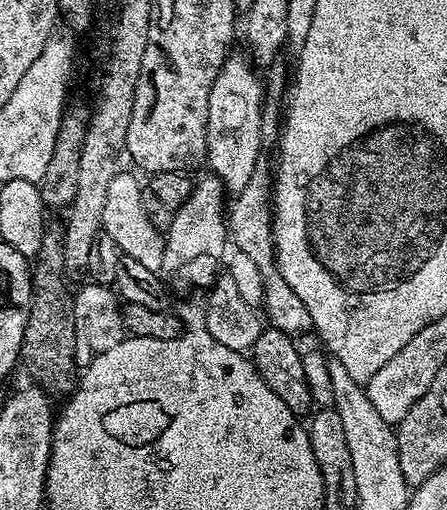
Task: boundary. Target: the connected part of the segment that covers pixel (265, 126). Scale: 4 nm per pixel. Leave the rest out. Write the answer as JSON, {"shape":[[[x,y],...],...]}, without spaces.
{"shape":[[[276,61],[266,68],[263,88],[263,112],[261,113],[261,145],[256,159],[256,168],[245,184],[245,189],[230,200],[225,211],[230,242],[235,251],[245,253],[245,257],[257,261],[263,282],[262,314],[270,326],[292,337],[299,337],[302,331],[312,330],[309,309],[305,309],[301,297],[289,289],[289,281],[281,277],[279,265],[275,261],[275,213],[273,210],[273,150],[281,138],[281,120],[285,115],[285,96],[289,91],[287,67],[283,61]]]}

